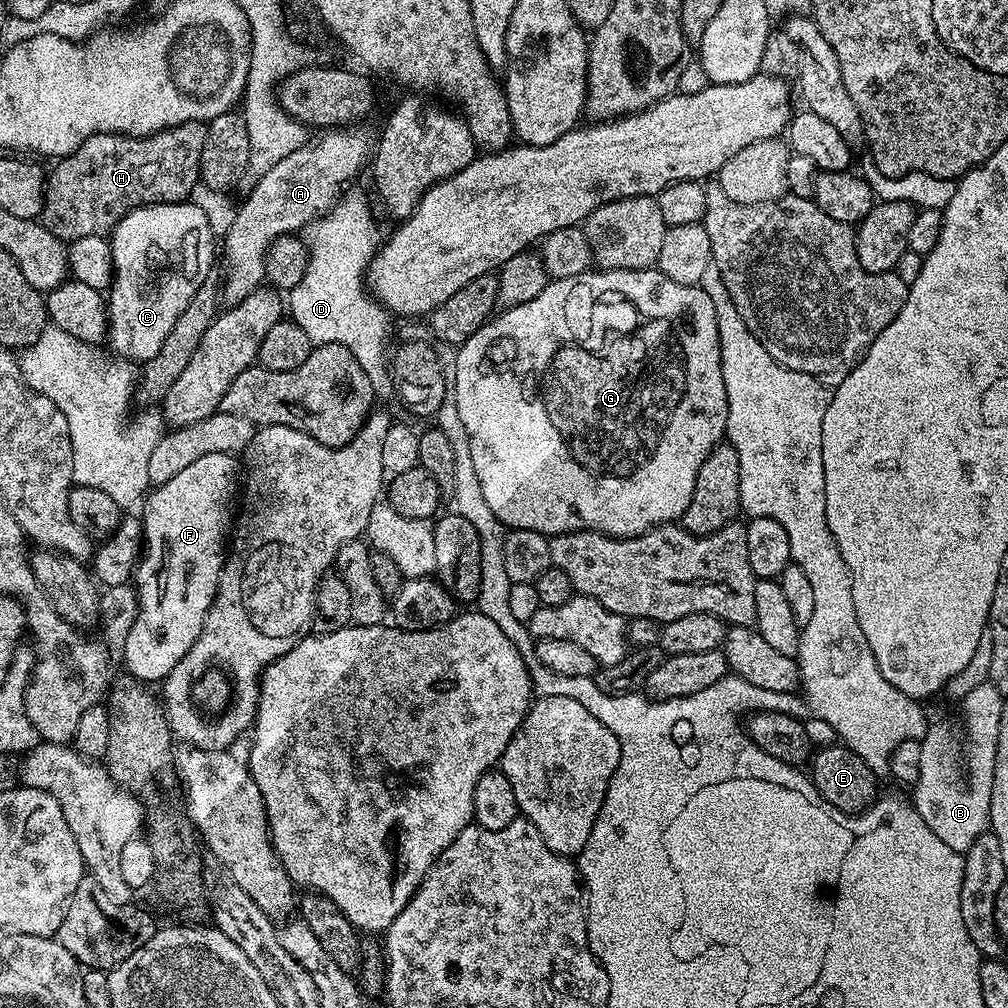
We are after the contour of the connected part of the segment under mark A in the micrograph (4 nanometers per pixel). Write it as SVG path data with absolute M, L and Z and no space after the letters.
M360 126L325 131L317 144L306 142L286 154L282 162L270 166L270 170L263 172L251 185L248 200L239 201L234 222L222 237L222 260L224 256L224 264L228 267L228 277L220 284L220 302L224 308L238 306L242 298L261 287L265 279L264 260L273 240L299 233L312 221L331 212L341 199L340 191L363 168L365 171L370 160L370 140L368 144L363 130L356 127Z

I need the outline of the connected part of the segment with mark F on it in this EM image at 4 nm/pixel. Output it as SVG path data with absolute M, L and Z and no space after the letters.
M206 454L206 458L198 458L198 462L186 466L186 470L181 470L175 478L170 478L170 482L155 485L145 495L142 501L144 546L135 571L138 580L140 576L140 584L135 585L138 607L130 634L126 634L122 642L124 664L128 667L129 677L140 682L163 682L198 638L206 614L216 597L220 571L224 569L237 500L238 460L236 456L226 454Z

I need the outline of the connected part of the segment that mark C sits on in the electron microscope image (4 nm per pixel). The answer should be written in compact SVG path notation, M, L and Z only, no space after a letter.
M181 202L178 204L147 204L144 208L135 208L134 211L127 212L112 229L110 245L112 248L112 283L106 292L108 310L106 344L107 347L110 346L116 351L113 353L119 359L125 362L143 362L154 358L154 354L158 354L158 350L162 348L162 342L166 342L166 334L170 334L170 330L174 330L174 322L178 322L178 314L182 314L182 310L186 310L190 298L194 298L194 294L198 294L198 286L202 286L202 282L213 275L212 259L215 256L217 259L218 256L218 240L212 235L210 222L206 222L206 214L202 214L202 210L198 210L198 206L194 203Z

